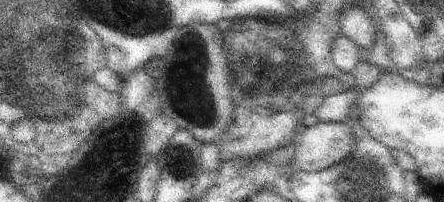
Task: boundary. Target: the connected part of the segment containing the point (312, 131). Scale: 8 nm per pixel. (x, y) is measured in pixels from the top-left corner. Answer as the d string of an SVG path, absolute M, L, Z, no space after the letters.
M319 121L304 131L297 137L298 141L294 143L294 154L292 154L292 165L294 172L320 172L330 168L333 164L342 162L348 154L359 150L361 146L361 136L352 132L352 128L345 122L335 123Z

